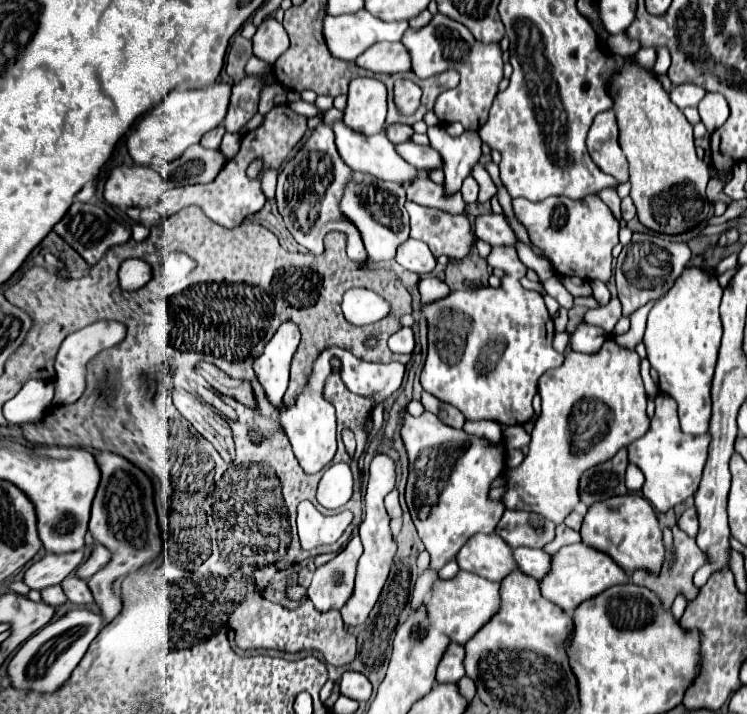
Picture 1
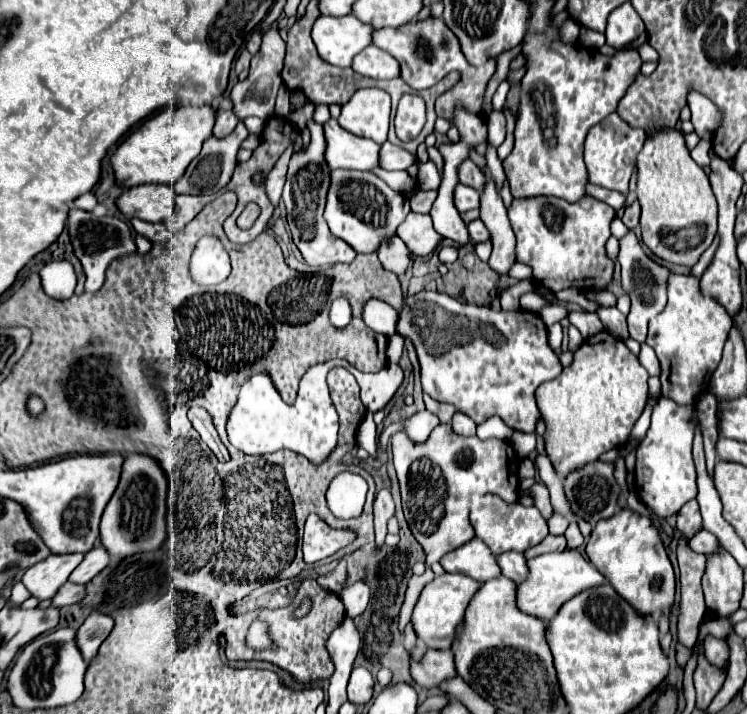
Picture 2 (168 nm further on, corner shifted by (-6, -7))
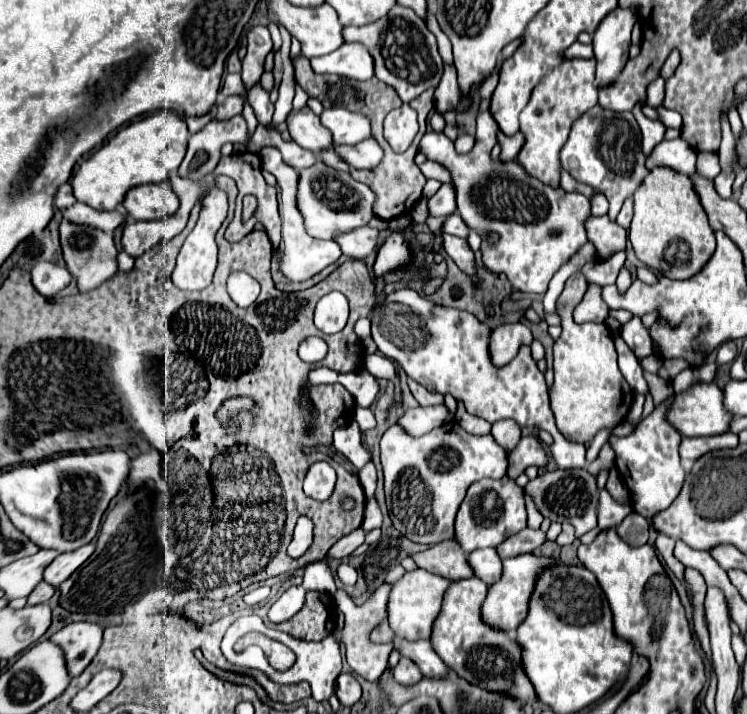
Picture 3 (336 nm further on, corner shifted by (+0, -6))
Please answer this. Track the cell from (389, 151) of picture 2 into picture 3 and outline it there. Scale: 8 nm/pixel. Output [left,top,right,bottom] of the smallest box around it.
[335,137,383,169]

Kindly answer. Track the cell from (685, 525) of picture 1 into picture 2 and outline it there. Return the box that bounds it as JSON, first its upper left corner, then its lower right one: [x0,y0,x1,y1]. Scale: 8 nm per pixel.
[689,530,721,556]

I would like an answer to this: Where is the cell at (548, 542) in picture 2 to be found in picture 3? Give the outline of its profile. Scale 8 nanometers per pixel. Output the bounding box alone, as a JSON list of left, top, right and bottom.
[497,529,547,559]

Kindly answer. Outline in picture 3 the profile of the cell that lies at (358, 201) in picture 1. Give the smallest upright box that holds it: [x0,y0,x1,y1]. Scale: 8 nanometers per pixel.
[297,159,377,239]

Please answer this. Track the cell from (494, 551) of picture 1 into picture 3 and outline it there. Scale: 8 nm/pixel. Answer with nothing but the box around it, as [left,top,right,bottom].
[415,539,473,581]

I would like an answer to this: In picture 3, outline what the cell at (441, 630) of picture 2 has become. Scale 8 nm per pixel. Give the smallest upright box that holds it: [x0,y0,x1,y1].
[389,569,451,641]

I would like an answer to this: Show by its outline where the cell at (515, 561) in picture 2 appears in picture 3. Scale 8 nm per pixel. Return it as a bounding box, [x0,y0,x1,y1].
[467,547,501,585]

